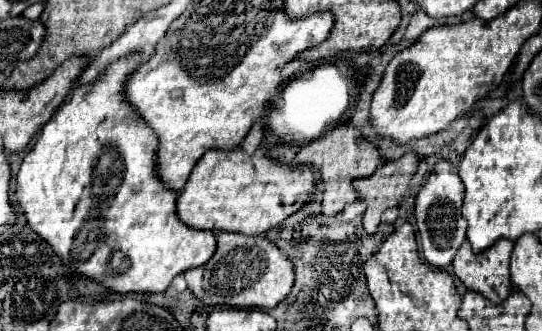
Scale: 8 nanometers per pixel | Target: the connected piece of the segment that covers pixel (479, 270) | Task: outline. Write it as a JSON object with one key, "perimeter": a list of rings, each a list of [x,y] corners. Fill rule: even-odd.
{"perimeter":[[[499,239],[491,249],[479,253],[479,255],[475,255],[469,241],[465,241],[465,245],[461,245],[461,249],[457,251],[457,257],[453,261],[455,275],[465,285],[465,289],[471,289],[471,291],[487,297],[491,303],[499,305],[511,293],[511,289],[509,289],[509,257],[511,257],[511,251],[513,251],[511,239]]]}

